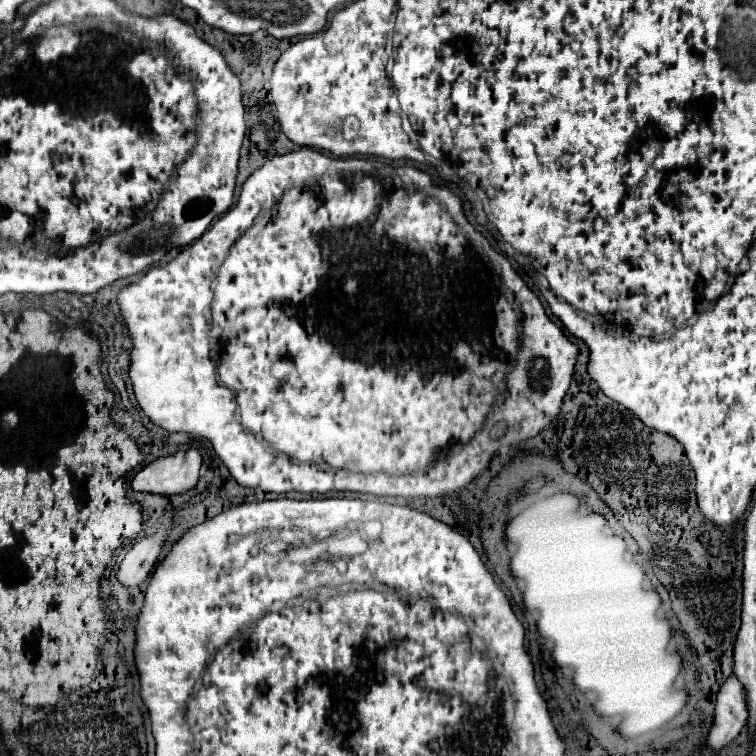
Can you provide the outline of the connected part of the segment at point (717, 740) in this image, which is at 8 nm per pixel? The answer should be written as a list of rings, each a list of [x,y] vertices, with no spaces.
[[[731,674],[719,688],[715,704],[715,720],[707,736],[707,742],[711,744],[713,750],[723,748],[725,744],[729,744],[739,736],[747,720],[749,720],[749,706],[745,698],[745,688],[741,680],[735,674]]]

